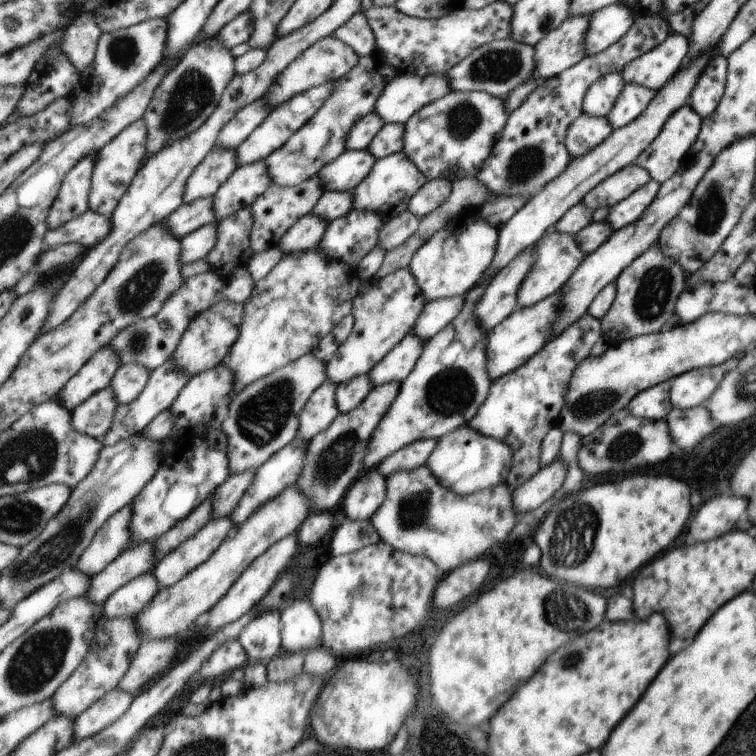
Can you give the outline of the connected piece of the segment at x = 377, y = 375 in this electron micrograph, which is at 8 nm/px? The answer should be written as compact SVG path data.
M407 334L367 373L373 387L406 379L422 354L423 345L415 334Z

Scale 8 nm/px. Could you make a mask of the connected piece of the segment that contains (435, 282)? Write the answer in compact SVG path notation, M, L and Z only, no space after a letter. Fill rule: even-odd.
M480 208L462 211L459 216L448 221L412 254L408 268L414 276L415 284L426 301L451 296L465 296L481 278L494 258L498 244L498 229L480 216Z

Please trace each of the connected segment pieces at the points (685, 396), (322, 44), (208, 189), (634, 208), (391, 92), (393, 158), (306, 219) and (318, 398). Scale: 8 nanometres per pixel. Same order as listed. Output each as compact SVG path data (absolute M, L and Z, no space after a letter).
M727 360L717 365L693 369L674 376L668 382L672 408L685 410L705 404L734 363L736 361Z
M331 35L325 36L319 39L317 43L313 43L310 47L307 47L295 60L287 64L277 74L275 82L271 84L262 98L265 98L265 104L273 111L279 104L289 101L295 95L309 91L311 87L318 87L341 78L343 74L349 72L358 63L358 58L358 53L350 46L347 46L347 43L341 42L341 40L333 38Z
M215 146L189 177L184 194L185 203L214 197L227 177L237 168L235 157L235 148L225 150Z
M647 180L647 184L639 187L637 191L627 196L626 199L610 206L604 222L607 222L609 228L613 231L626 227L628 224L635 223L635 220L641 218L641 214L653 202L658 188L658 181Z
M397 75L378 96L374 112L384 123L405 124L419 108L451 91L445 75Z
M401 151L375 159L375 164L367 173L366 178L353 189L352 208L375 212L381 216L384 222L405 211L409 198L425 181L425 176L415 168L415 164L411 160L405 158L405 154Z
M313 212L305 214L298 218L281 237L278 242L278 248L282 254L295 254L299 250L309 250L315 248L323 232L327 222L319 220Z
M326 380L310 395L309 402L298 412L297 440L308 443L337 418L339 410L335 401L335 388L337 384Z

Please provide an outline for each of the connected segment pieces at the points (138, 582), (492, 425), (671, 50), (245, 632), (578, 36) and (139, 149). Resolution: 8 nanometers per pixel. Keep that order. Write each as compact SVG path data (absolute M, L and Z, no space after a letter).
M146 573L113 592L103 604L109 618L134 618L157 596L161 586L154 573Z
M587 314L575 320L521 367L492 381L485 402L467 422L467 426L481 436L503 441L503 444L511 448L513 463L505 482L511 490L526 483L540 469L542 440L558 419L565 404L565 392L567 384L570 383L571 372L574 372L584 359L589 358L591 347L601 334L600 320Z
M670 32L661 44L625 64L622 78L627 84L661 90L685 62L689 50L686 36Z
M278 610L255 616L237 636L249 662L266 662L281 652L281 616Z
M579 14L579 16L568 16L556 29L551 30L533 45L535 50L535 68L531 72L531 78L523 84L519 84L517 88L513 88L505 99L507 115L525 100L525 96L533 90L535 86L543 84L545 80L549 80L551 76L558 75L566 68L573 67L585 57L586 49L583 48L586 43L587 24L589 24L590 14Z
M143 118L125 128L121 134L118 134L96 154L95 172L90 192L91 210L107 216L107 218L112 218L115 209L122 202L123 196L130 190L135 175L142 170L142 166L148 159L147 144L149 144L149 128Z

